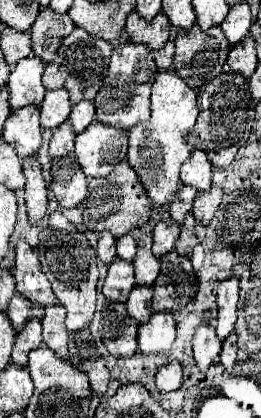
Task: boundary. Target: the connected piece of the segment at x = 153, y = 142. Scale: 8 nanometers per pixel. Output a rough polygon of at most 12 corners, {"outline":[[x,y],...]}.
{"outline":[[159,71],[127,161],[161,209],[191,155],[197,93]]}

